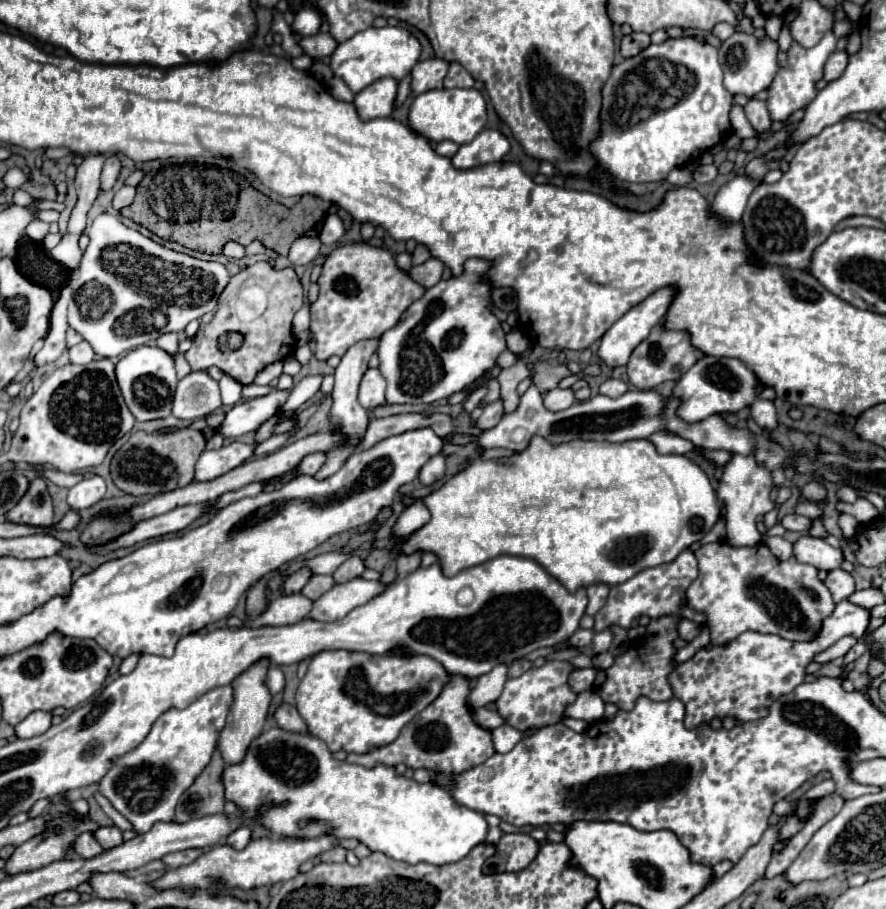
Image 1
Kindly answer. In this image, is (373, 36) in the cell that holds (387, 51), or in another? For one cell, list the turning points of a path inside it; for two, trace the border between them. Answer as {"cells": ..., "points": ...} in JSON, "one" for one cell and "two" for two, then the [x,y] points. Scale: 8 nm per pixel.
{"cells":"one","points":[[378,45]]}

